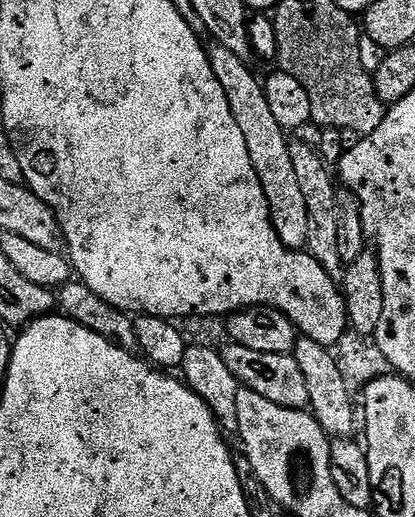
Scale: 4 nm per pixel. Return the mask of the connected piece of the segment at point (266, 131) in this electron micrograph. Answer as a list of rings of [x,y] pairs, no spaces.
[[[212,44],[207,47],[208,59],[210,60],[210,68],[214,68],[214,76],[218,76],[218,84],[222,84],[222,92],[226,92],[226,100],[230,100],[230,112],[234,112],[234,121],[238,123],[238,128],[242,128],[242,137],[246,140],[246,148],[250,151],[250,160],[254,163],[254,172],[258,172],[258,180],[262,180],[262,192],[266,192],[266,204],[270,204],[270,220],[274,224],[274,232],[278,232],[278,240],[282,240],[282,244],[286,244],[286,248],[291,250],[304,250],[308,245],[308,237],[310,236],[310,216],[306,212],[306,200],[302,197],[302,191],[298,184],[298,176],[294,173],[294,163],[290,160],[290,138],[286,131],[279,126],[277,117],[273,115],[270,108],[267,94],[264,91],[265,83],[259,78],[256,79],[256,74],[251,70],[249,63],[230,52],[228,48],[224,48],[217,44]]]

